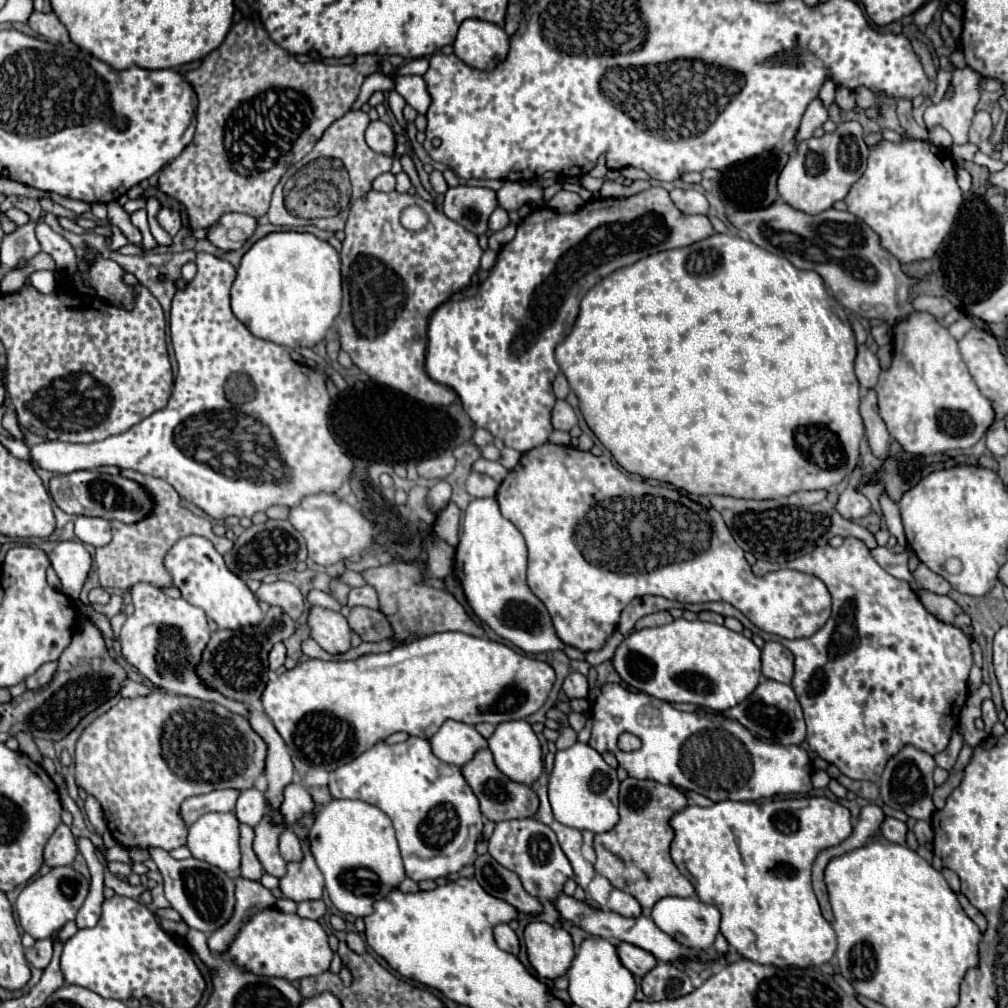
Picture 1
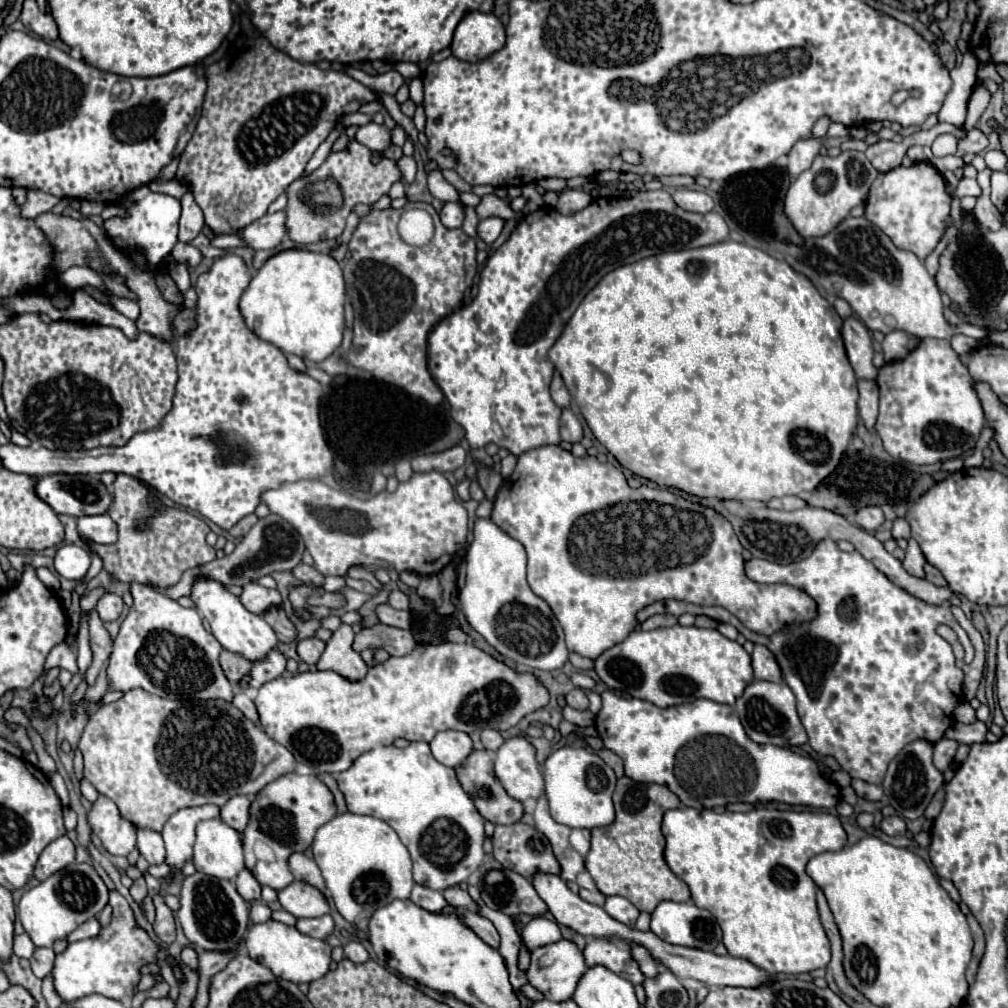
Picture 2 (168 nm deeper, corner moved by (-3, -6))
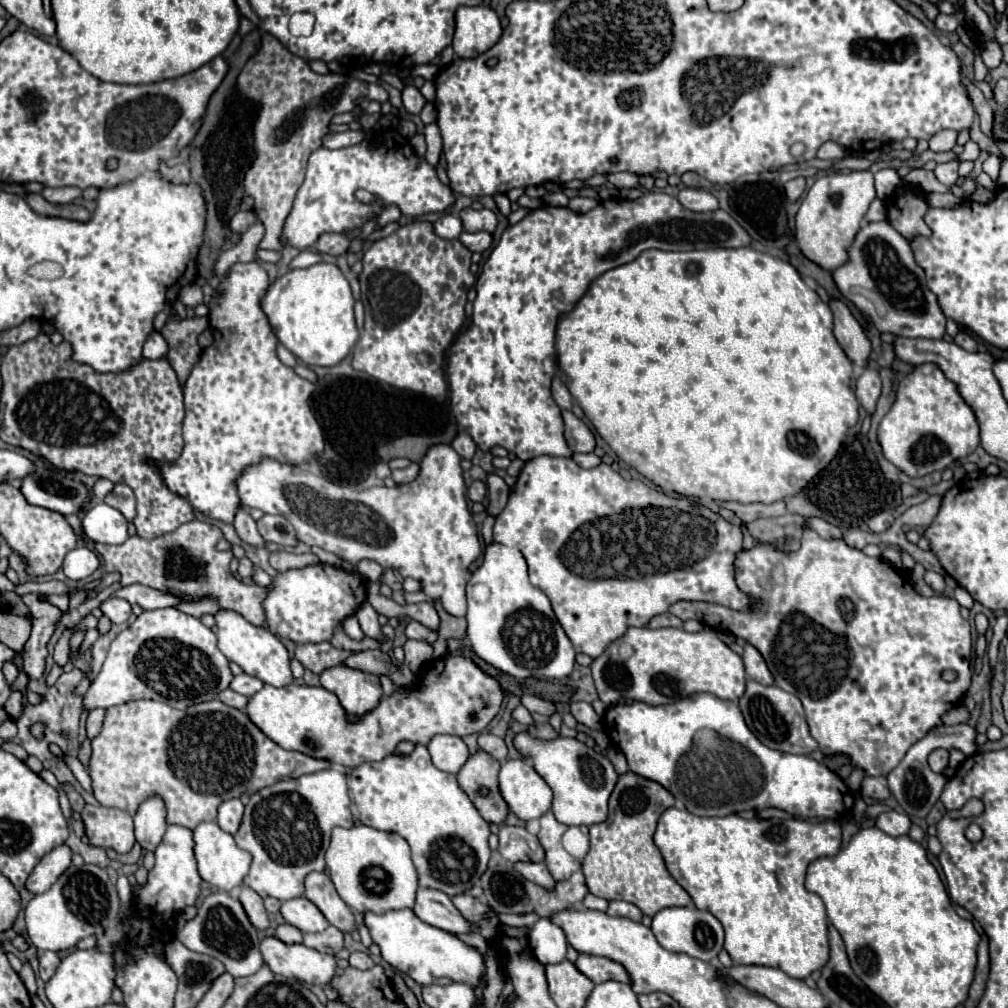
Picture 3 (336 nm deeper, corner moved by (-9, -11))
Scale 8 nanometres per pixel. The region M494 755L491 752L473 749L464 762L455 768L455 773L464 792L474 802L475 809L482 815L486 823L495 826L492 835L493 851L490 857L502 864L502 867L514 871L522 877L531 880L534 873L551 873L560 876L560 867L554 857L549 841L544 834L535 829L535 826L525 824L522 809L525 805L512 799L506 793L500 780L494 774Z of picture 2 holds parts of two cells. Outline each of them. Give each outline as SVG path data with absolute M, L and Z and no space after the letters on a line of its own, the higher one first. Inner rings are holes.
M473 749L464 762L455 768L458 782L460 782L460 786L462 786L464 792L470 796L471 801L474 802L475 809L482 815L486 823L497 826L521 822L524 819L522 817L522 809L525 808L525 805L516 801L516 799L512 799L506 793L500 780L494 774L493 758L494 755L485 749Z
M525 821L516 822L511 825L497 825L492 835L493 851L490 857L502 864L502 867L514 871L522 877L531 880L534 873L551 873L560 876L560 867L554 857L549 841L544 834L535 829L535 826L525 824Z

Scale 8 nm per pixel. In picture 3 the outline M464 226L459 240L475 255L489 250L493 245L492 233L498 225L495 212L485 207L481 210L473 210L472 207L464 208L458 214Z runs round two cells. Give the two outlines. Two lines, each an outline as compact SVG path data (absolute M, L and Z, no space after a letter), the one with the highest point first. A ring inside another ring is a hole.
M472 207L464 208L458 214L467 232L495 232L498 225L498 218L495 212L485 207L481 210L473 210Z
M463 231L460 234L459 240L475 255L479 255L482 252L489 250L493 245L491 232L478 231L478 232L467 232Z

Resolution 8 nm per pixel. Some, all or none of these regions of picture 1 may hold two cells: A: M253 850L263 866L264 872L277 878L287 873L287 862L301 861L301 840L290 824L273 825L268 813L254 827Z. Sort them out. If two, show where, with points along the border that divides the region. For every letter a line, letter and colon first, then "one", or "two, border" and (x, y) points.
A: two, border (284, 826), (279, 833), (277, 847), (279, 855), (286, 862)

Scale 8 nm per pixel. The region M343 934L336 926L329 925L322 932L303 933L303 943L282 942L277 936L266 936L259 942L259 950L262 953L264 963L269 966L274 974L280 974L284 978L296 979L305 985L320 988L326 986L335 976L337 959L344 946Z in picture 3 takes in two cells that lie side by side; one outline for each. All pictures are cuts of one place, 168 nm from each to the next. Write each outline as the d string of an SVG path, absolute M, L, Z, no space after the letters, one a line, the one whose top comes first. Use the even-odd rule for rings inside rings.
M332 925L322 932L303 933L303 943L308 948L335 956L340 956L338 952L344 946L344 938L347 938L346 934Z
M266 936L259 942L259 950L262 953L264 963L274 974L296 979L310 987L314 987L312 984L317 984L316 988L326 986L336 973L338 956L325 954L315 948L308 948L304 943L286 943L277 936Z

